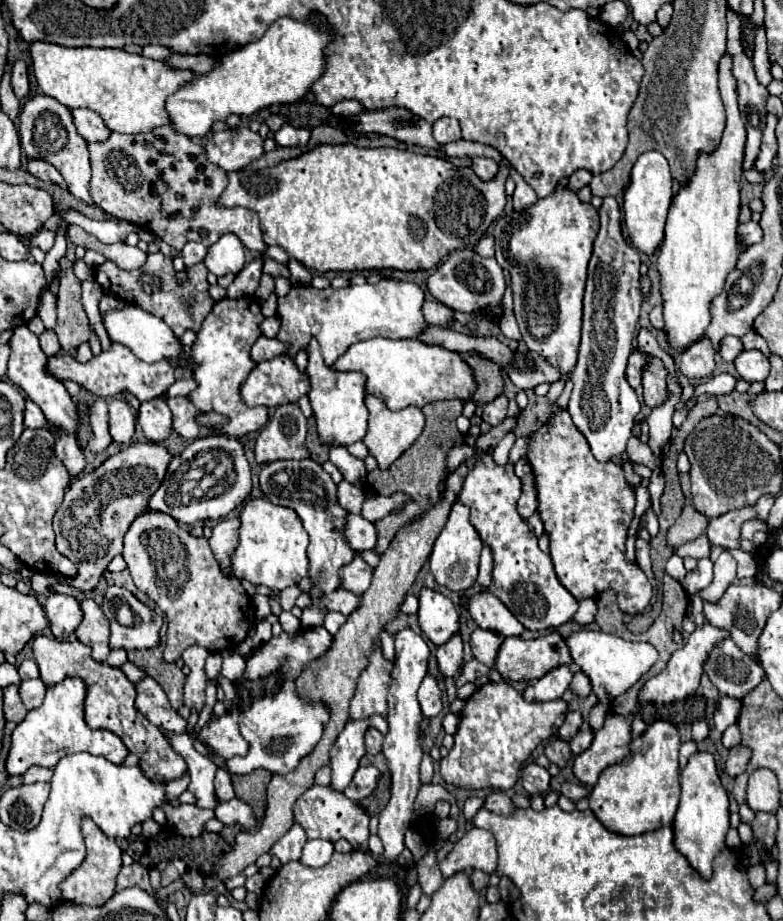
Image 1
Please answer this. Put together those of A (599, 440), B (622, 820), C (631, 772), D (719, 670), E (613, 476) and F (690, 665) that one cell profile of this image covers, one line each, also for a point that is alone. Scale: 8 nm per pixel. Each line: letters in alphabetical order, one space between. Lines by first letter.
A
B C
D
E
F

